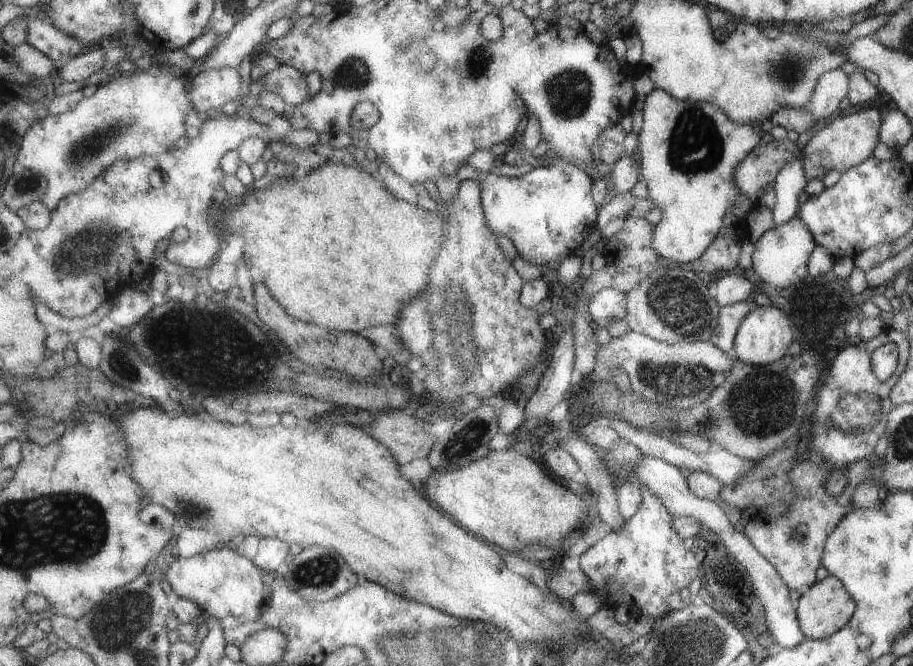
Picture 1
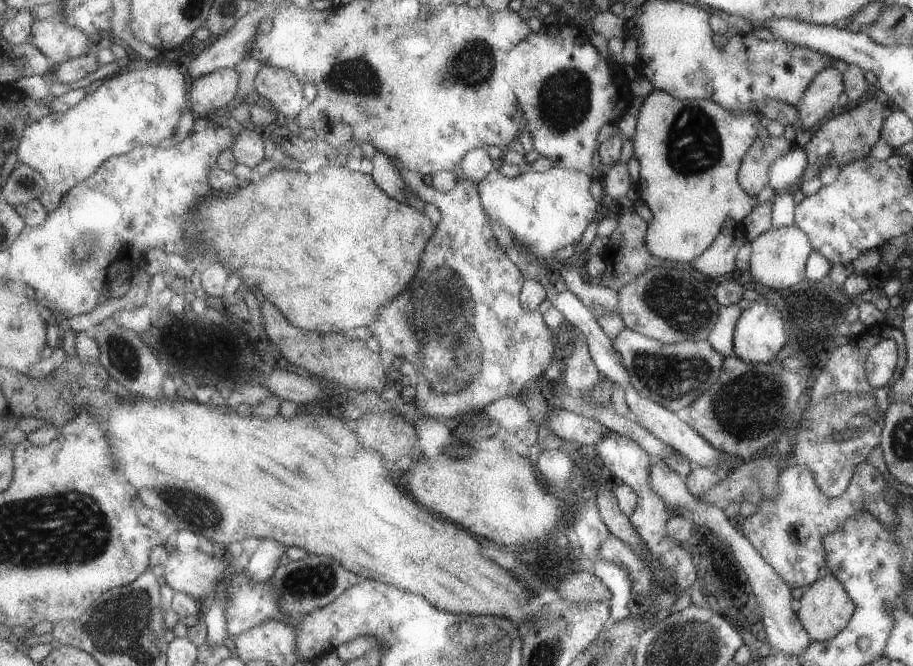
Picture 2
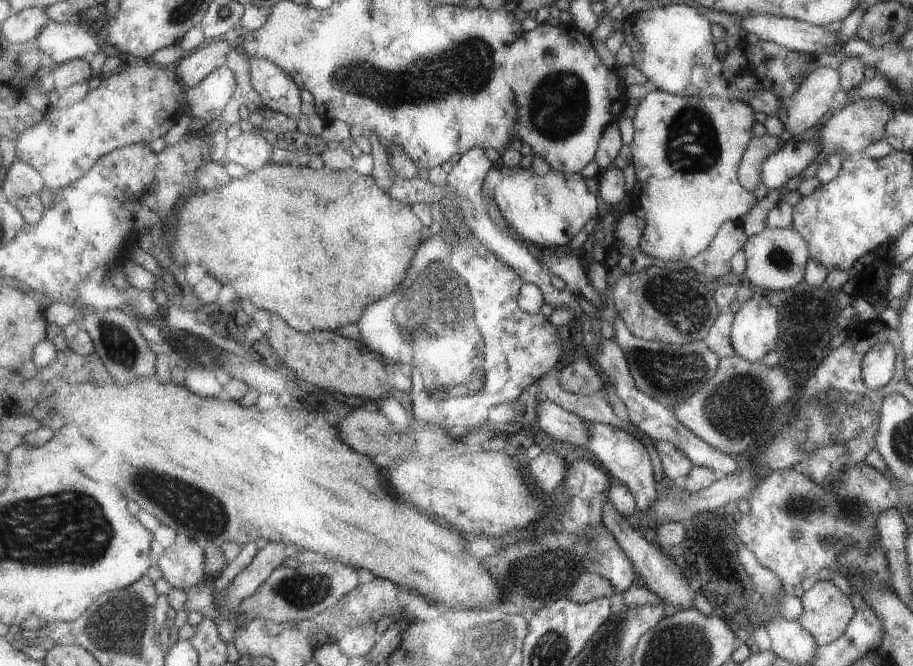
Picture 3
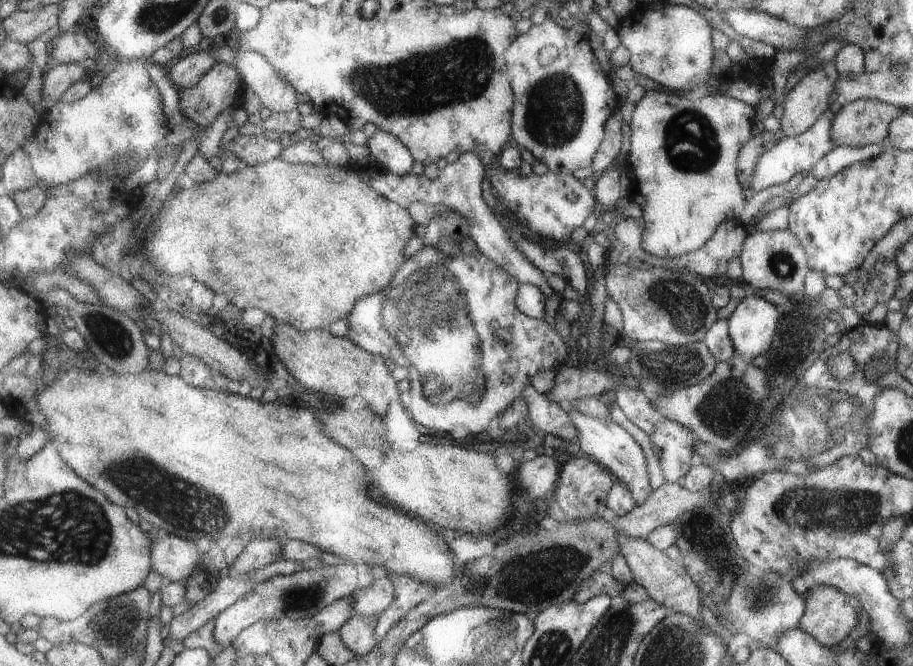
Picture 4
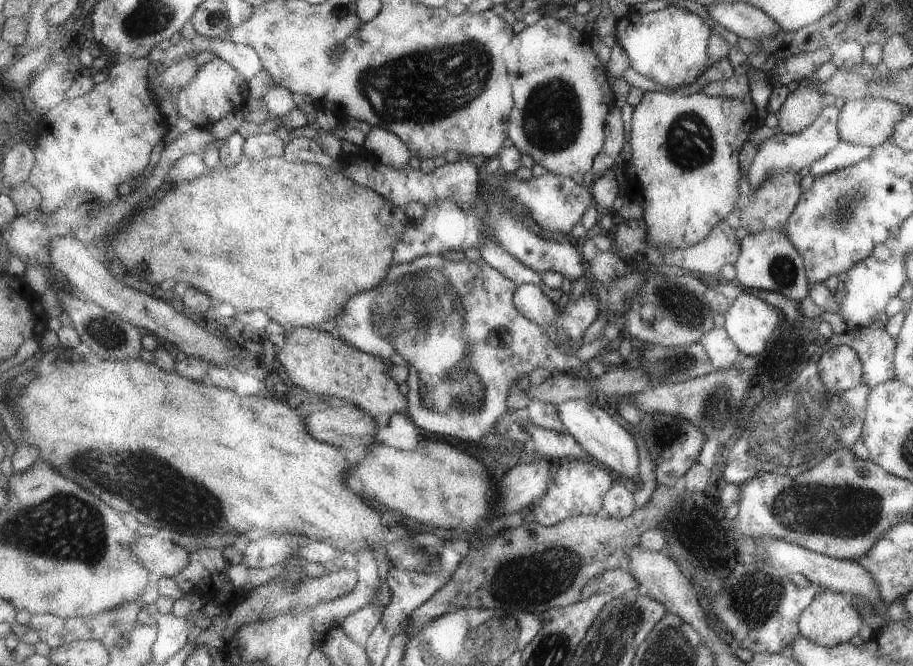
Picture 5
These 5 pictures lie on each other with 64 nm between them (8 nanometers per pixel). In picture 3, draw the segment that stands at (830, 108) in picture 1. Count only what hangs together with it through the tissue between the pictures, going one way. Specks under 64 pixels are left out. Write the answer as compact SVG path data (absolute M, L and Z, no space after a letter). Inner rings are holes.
M815 68L809 76L805 76L797 92L791 98L783 100L783 108L787 112L783 126L791 134L791 138L807 132L811 126L817 126L821 116L831 106L835 106L833 94L841 90L839 80L841 78L835 68Z

